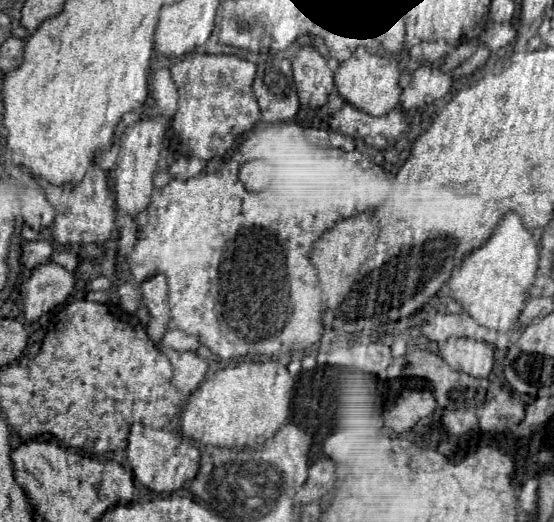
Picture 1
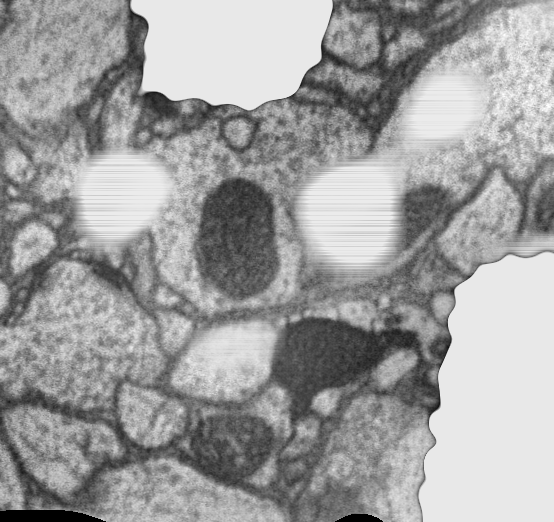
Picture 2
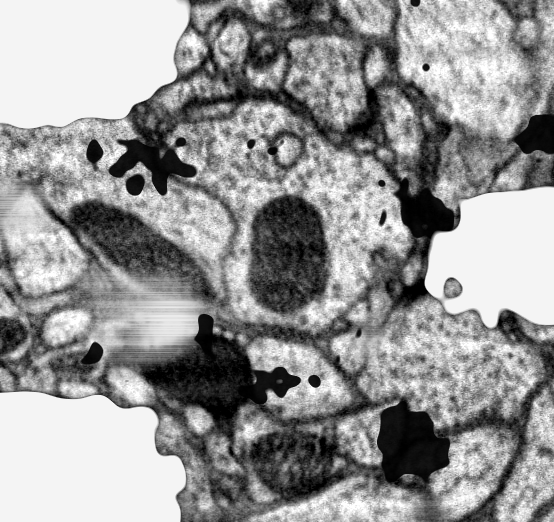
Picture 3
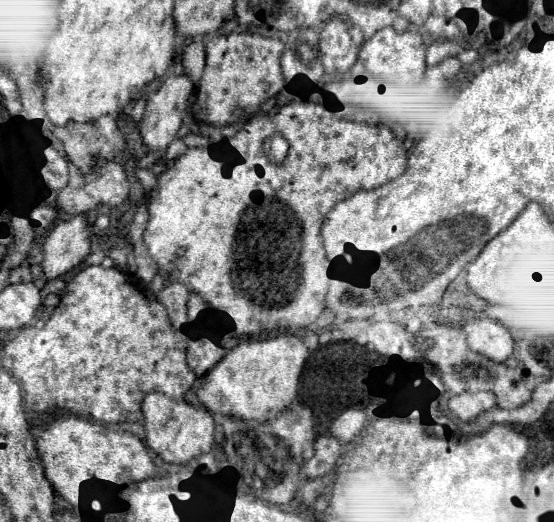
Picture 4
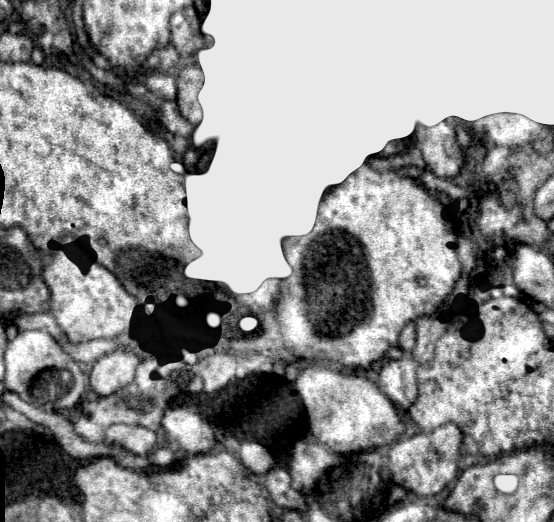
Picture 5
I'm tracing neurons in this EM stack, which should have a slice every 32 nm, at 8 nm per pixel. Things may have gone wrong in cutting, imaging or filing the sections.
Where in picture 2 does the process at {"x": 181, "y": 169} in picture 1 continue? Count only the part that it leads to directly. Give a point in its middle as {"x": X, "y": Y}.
{"x": 167, "y": 126}

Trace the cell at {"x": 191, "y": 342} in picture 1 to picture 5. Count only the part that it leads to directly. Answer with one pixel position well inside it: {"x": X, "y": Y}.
{"x": 407, "y": 338}

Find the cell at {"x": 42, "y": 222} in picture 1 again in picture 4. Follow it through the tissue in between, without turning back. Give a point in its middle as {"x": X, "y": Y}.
{"x": 51, "y": 168}

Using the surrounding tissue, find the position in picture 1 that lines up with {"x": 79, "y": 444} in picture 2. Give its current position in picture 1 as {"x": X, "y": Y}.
{"x": 92, "y": 486}

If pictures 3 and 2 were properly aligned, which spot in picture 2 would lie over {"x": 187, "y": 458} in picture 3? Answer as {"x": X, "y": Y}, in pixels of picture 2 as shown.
{"x": 336, "y": 442}

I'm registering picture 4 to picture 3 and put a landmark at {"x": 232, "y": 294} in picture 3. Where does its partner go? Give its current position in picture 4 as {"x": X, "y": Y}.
{"x": 322, "y": 297}

